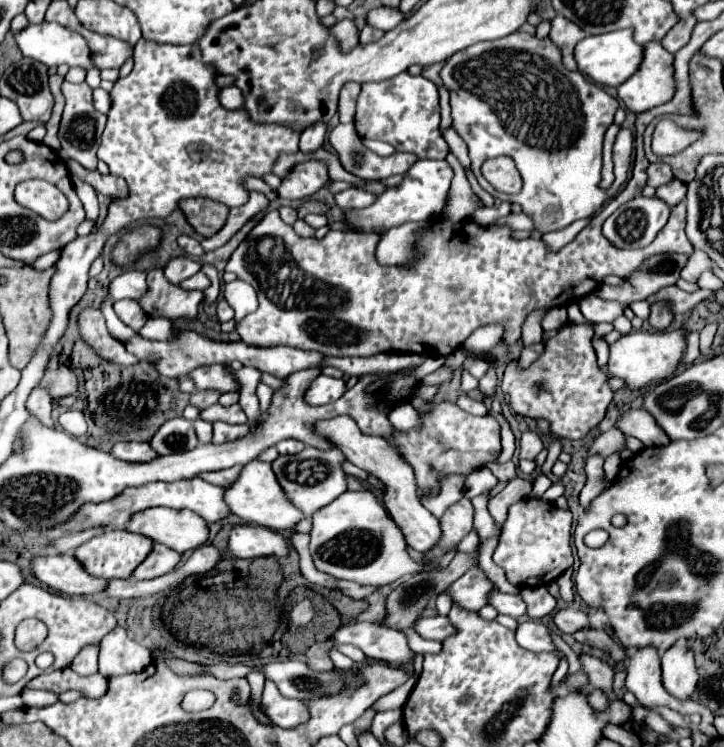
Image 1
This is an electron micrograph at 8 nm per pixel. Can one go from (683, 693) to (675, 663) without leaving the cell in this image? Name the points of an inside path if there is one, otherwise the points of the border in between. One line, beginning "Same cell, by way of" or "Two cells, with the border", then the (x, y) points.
Same cell, by way of (682, 686)

